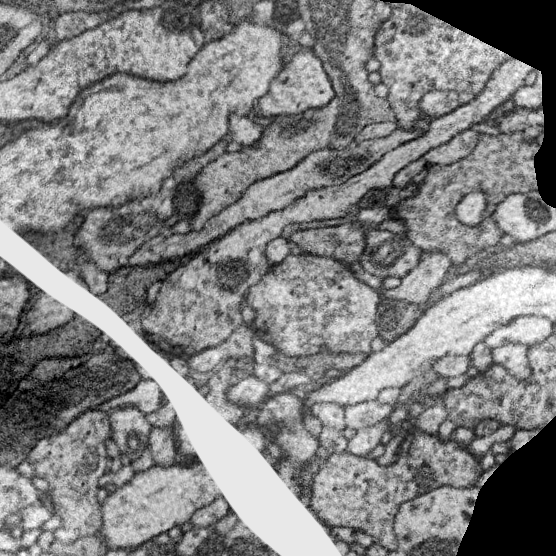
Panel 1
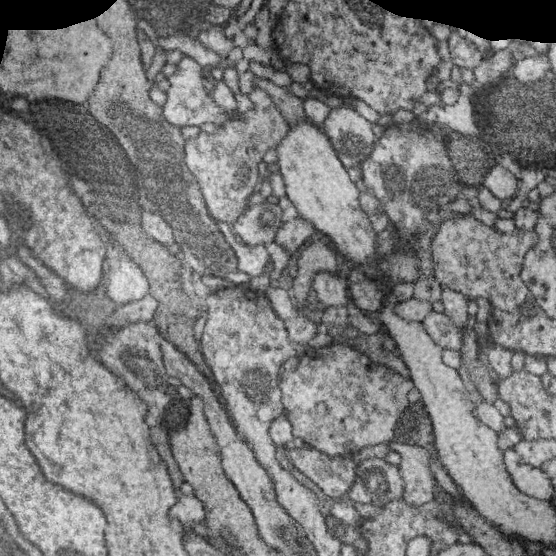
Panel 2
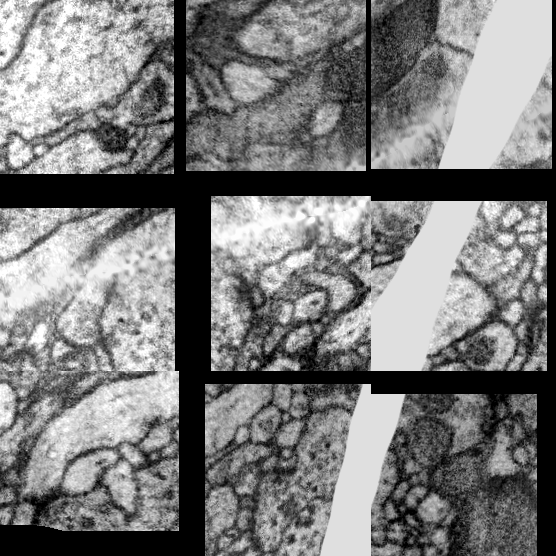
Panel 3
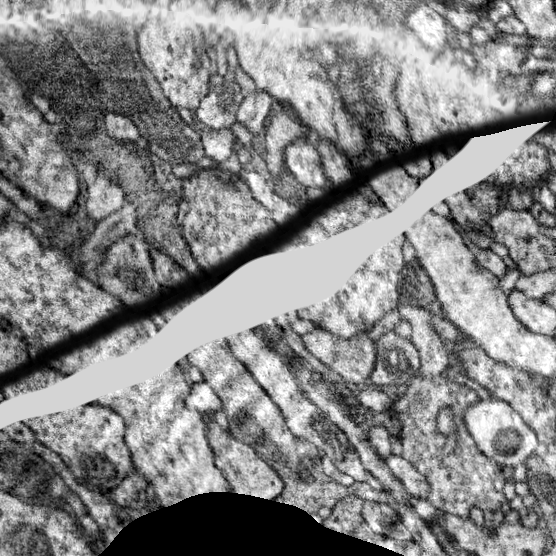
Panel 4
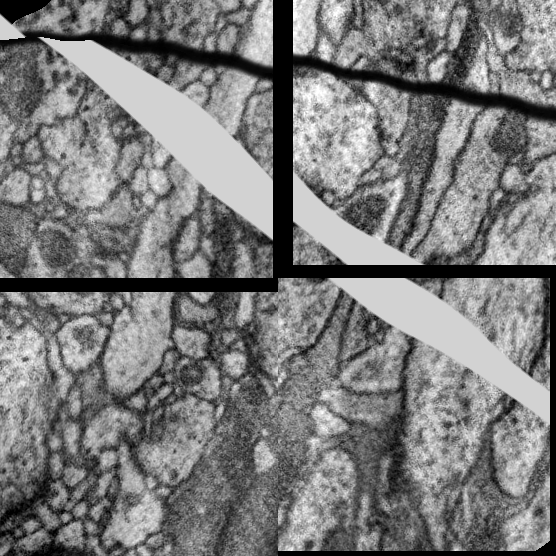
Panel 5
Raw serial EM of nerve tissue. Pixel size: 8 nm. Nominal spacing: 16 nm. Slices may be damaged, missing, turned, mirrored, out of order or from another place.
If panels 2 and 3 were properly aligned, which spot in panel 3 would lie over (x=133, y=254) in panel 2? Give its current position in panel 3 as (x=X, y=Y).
(x=287, y=92)

